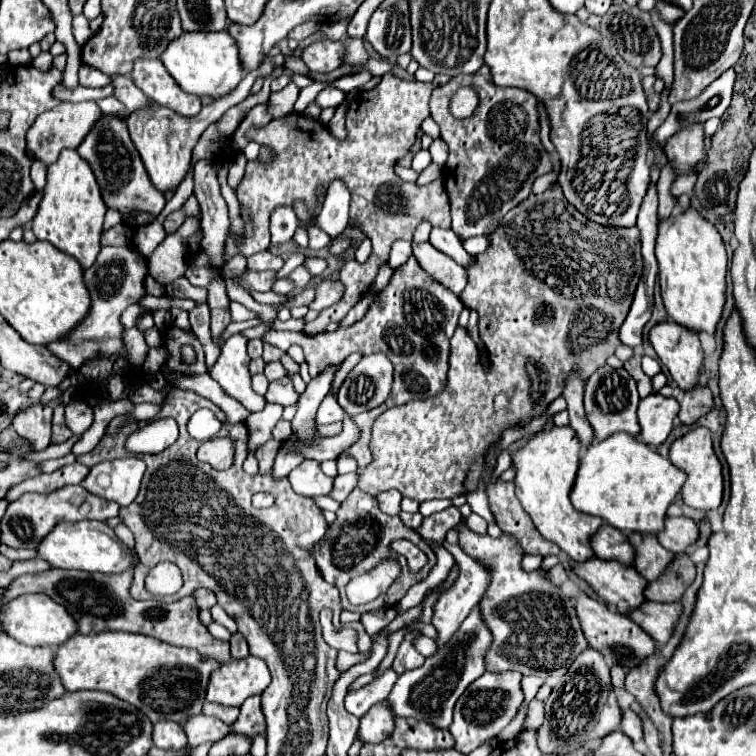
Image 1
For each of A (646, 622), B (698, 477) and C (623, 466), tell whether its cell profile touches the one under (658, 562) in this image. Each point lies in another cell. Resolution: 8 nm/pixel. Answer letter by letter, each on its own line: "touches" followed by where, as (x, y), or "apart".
A: apart
B: apart
C: touches (642, 533)

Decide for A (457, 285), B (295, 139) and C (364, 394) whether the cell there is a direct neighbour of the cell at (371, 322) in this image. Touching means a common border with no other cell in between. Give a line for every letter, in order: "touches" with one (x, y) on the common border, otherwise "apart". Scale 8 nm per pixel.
A: touches (434, 278)
B: touches (313, 334)
C: touches (391, 385)

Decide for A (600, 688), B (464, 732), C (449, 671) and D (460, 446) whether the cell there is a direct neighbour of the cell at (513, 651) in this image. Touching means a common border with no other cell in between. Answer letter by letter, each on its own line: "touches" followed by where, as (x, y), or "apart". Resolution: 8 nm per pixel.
A: touches (570, 664)
B: touches (504, 671)
C: touches (491, 634)
D: touches (517, 540)

